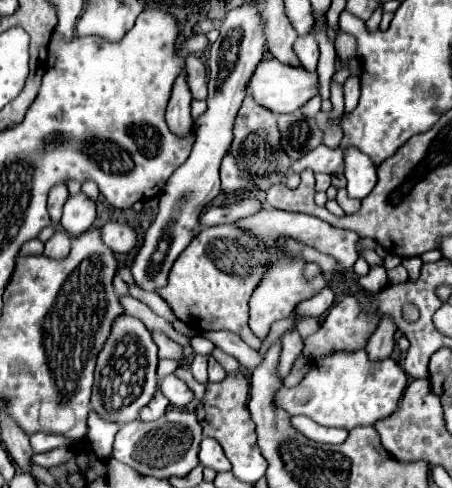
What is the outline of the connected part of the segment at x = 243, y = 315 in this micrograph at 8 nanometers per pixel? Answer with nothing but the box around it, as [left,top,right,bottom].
[158,225,308,349]

